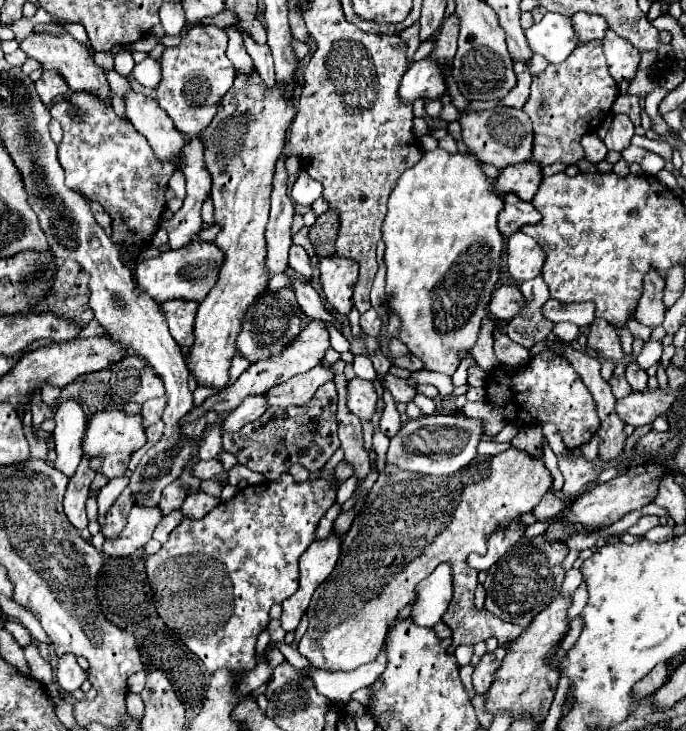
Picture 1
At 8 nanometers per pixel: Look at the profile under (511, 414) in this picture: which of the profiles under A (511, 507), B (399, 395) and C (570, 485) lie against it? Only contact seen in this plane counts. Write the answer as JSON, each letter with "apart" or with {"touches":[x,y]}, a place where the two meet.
{"A":"apart","B":"apart","C":{"touches":[560,436]}}

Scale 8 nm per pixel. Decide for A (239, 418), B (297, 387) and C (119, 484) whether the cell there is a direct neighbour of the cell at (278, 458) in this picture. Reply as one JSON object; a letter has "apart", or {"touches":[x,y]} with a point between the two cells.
{"A":{"touches":[245,424]},"B":{"touches":[304,403]},"C":"apart"}

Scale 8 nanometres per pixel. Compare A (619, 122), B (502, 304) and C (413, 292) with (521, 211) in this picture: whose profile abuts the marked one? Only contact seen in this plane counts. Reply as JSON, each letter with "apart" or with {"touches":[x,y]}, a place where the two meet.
{"A":"apart","B":"apart","C":{"touches":[496,221]}}

